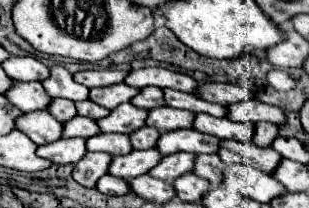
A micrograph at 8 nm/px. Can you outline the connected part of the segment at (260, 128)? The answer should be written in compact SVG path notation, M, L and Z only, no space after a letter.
M259 122L259 124L255 126L253 144L259 146L259 148L267 148L267 146L271 146L273 140L277 138L277 132L279 132L277 126L269 126L267 122Z

